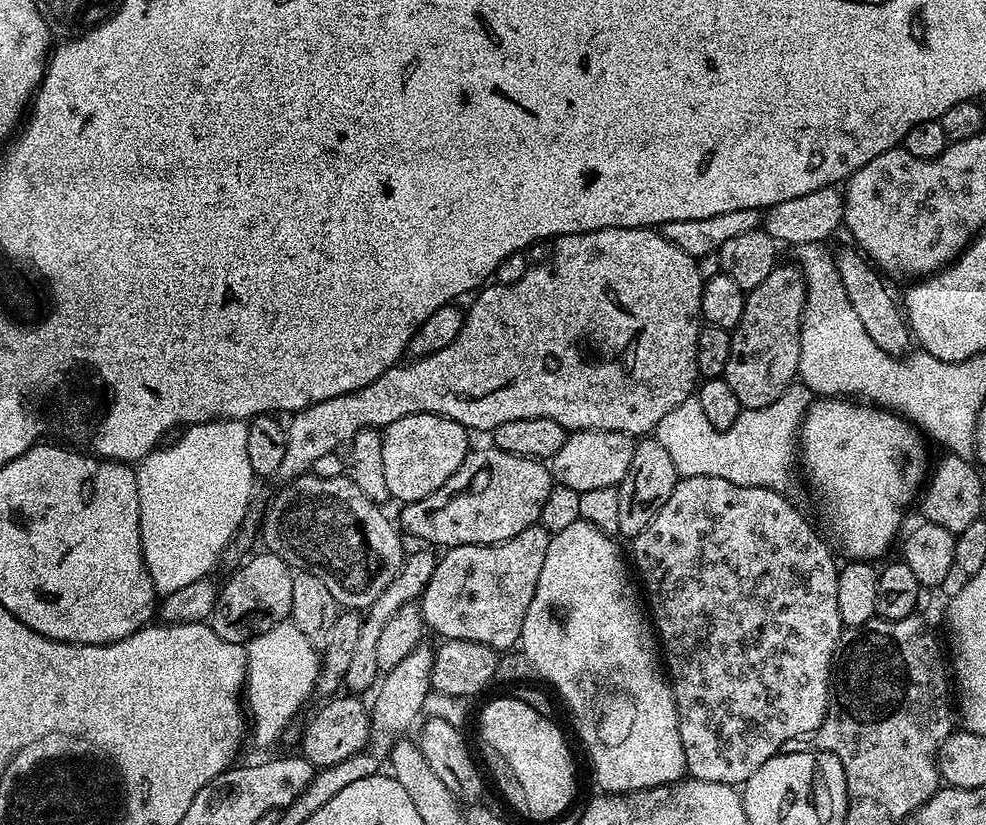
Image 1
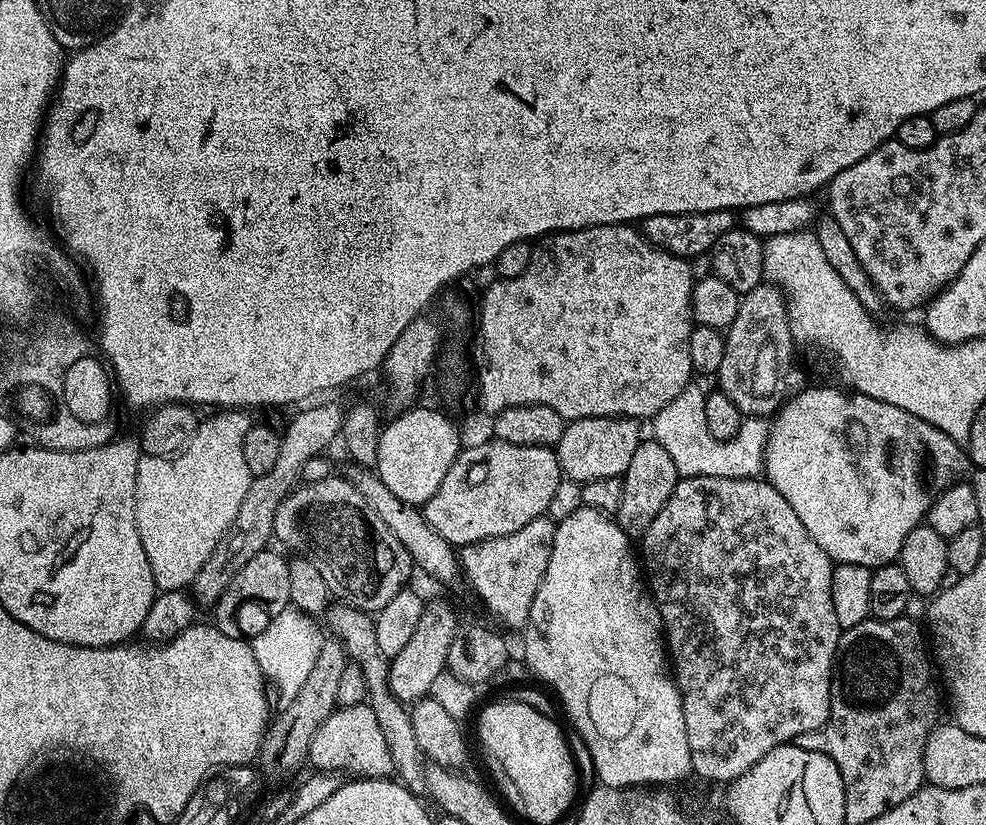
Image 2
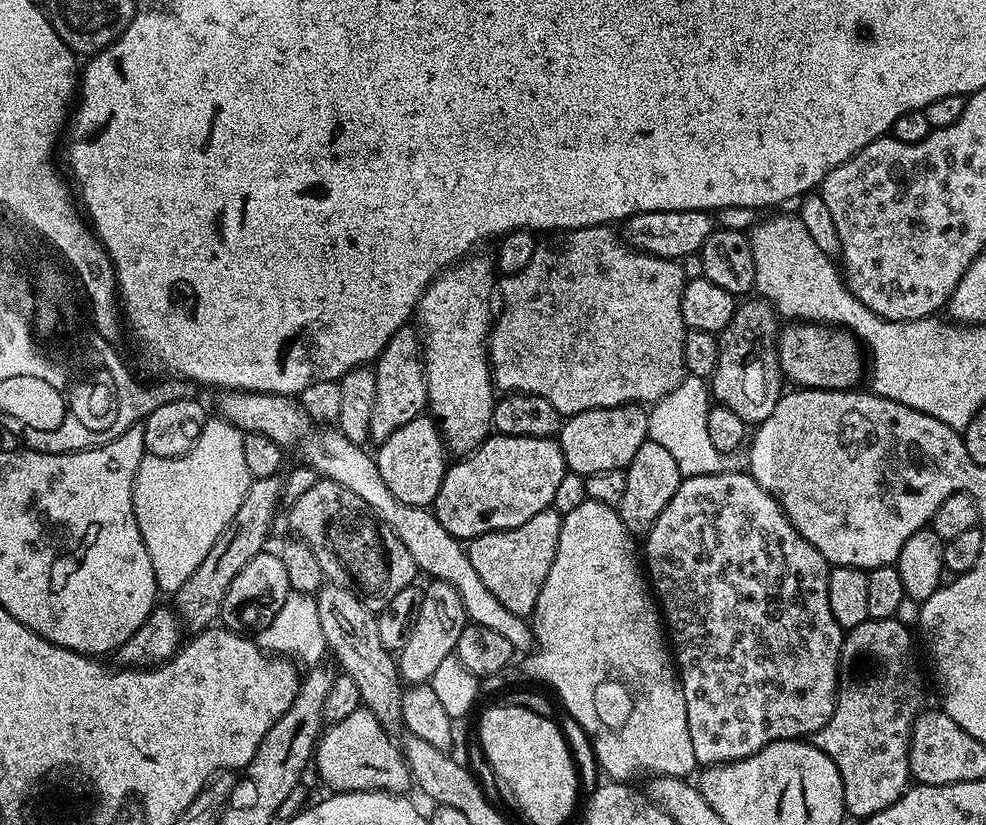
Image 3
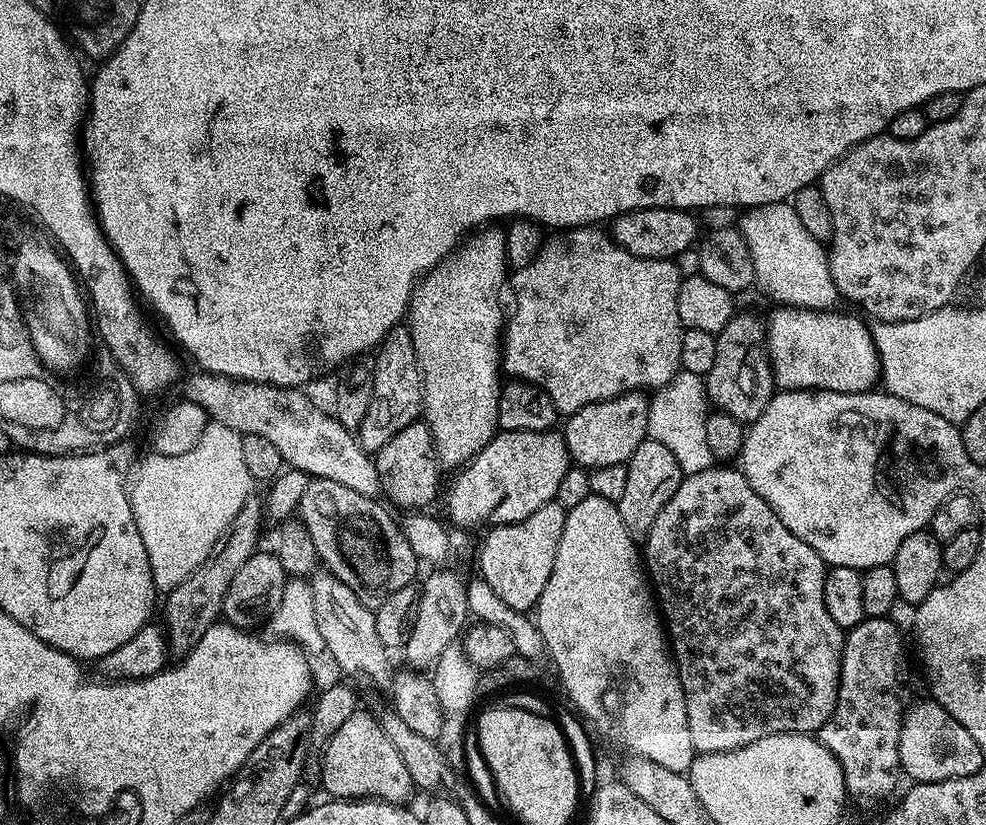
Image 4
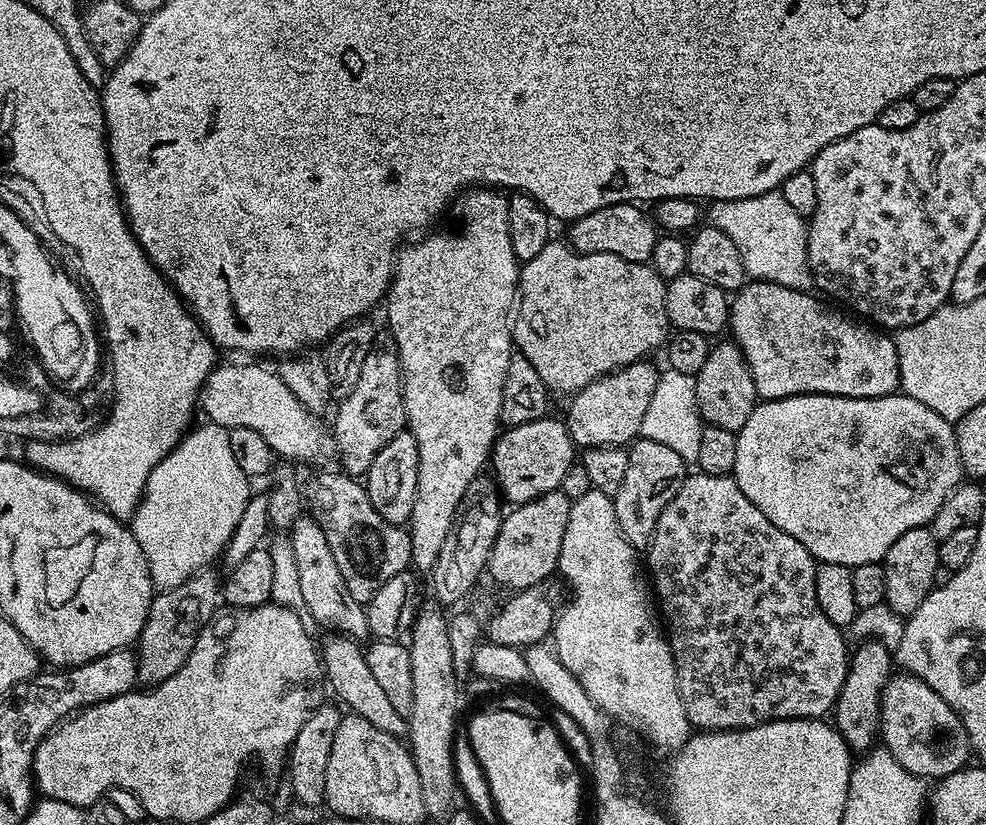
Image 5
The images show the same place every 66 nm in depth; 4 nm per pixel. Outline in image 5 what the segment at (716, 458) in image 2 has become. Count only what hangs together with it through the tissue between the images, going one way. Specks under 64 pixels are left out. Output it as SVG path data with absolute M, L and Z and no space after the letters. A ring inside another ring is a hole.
M673 368L661 371L658 386L654 386L654 394L650 398L650 407L642 417L640 436L650 442L658 442L669 450L675 450L678 458L685 462L695 462L698 450L702 447L702 430L705 426L698 410L696 377L682 374Z

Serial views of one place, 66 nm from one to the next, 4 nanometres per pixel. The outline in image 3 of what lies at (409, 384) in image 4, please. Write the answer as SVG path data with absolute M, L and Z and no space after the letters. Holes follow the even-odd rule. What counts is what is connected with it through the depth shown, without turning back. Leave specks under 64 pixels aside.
M411 323L402 325L374 361L376 397L374 410L370 413L368 434L376 442L390 438L390 434L394 434L398 426L406 426L406 422L410 422L428 408L428 387L424 381L422 363L422 336L412 327Z

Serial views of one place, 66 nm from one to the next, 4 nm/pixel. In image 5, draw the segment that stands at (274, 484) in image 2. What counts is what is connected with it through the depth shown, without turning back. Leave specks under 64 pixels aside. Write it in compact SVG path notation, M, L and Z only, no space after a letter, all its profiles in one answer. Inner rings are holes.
M198 571L186 582L157 591L153 595L150 614L146 618L146 626L142 626L138 641L136 678L141 685L155 686L178 674L186 658L190 658L198 634L217 615L216 600L218 604L222 596L222 580L210 571Z

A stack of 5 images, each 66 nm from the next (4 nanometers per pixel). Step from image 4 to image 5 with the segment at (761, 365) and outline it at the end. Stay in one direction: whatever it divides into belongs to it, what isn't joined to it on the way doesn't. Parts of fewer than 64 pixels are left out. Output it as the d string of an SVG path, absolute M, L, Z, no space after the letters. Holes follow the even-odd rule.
M724 339L712 344L706 363L702 365L702 370L698 370L696 397L700 418L705 425L737 433L742 426L746 426L746 418L750 418L756 409L758 397L750 366L742 350L731 339Z

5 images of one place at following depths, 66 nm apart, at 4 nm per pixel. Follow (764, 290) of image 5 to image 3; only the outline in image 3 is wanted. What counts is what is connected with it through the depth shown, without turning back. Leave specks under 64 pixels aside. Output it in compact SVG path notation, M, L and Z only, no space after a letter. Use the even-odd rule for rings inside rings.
M788 322L781 327L775 346L783 379L793 380L796 383L793 385L800 388L831 388L833 392L842 392L855 389L863 376L865 379L862 345L851 331L811 322Z

